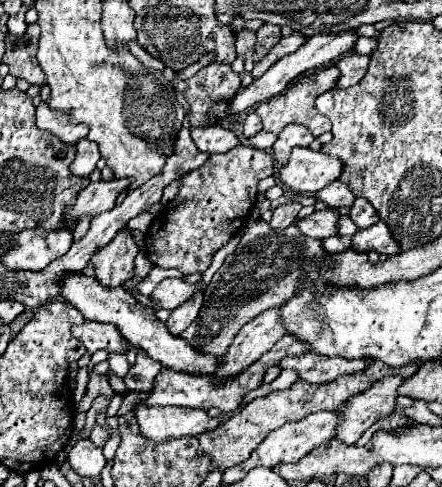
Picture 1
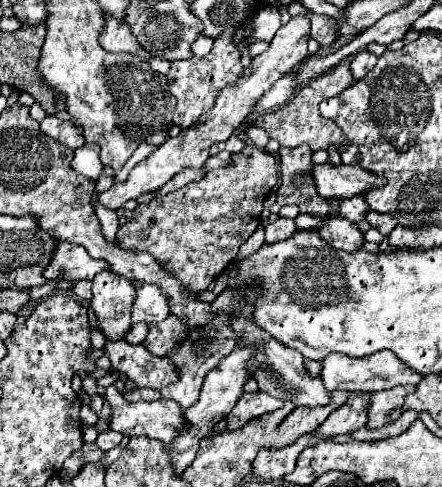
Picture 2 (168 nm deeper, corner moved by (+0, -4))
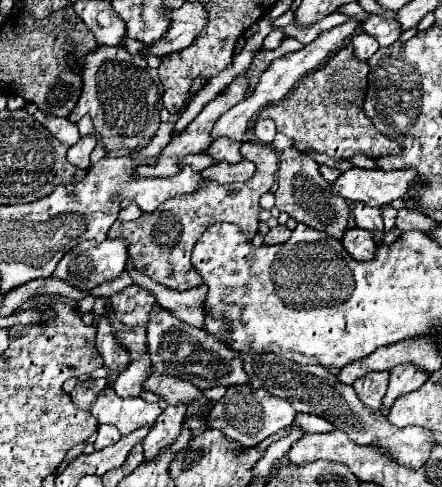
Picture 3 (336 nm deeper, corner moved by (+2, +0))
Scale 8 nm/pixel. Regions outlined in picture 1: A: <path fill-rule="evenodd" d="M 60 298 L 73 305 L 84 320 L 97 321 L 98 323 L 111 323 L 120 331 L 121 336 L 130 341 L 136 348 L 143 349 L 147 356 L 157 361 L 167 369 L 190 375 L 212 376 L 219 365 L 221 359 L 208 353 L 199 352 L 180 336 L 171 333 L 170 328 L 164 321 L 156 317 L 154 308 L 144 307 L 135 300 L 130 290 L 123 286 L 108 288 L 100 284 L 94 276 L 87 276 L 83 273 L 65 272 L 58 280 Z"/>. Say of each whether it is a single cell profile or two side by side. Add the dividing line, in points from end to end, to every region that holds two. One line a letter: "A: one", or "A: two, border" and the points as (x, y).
A: one

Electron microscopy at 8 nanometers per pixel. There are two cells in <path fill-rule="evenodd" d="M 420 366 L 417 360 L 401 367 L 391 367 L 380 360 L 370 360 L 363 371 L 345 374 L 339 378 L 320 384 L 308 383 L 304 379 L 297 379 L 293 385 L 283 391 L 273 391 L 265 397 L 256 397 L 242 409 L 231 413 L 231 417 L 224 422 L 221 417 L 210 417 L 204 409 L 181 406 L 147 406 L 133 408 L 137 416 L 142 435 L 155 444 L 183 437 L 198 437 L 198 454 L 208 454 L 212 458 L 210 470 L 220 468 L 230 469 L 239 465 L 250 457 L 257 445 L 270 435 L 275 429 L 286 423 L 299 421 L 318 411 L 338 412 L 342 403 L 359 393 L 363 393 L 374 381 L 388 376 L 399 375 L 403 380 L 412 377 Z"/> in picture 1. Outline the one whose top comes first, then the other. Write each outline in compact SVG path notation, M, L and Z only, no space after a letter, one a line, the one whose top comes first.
M370 360L363 371L339 376L331 382L313 384L301 378L297 379L288 389L273 391L265 397L254 398L242 409L231 413L231 417L219 424L218 429L198 435L198 454L208 454L212 458L210 470L230 469L247 460L250 453L267 435L286 423L299 421L318 411L338 412L342 403L347 402L354 395L363 393L374 381L388 375L399 375L404 380L412 377L418 371L419 366L420 362L417 360L401 367L391 367L383 364L380 360Z
M181 406L133 408L142 435L155 444L183 437L198 437L218 429L221 417L210 417L204 409Z

